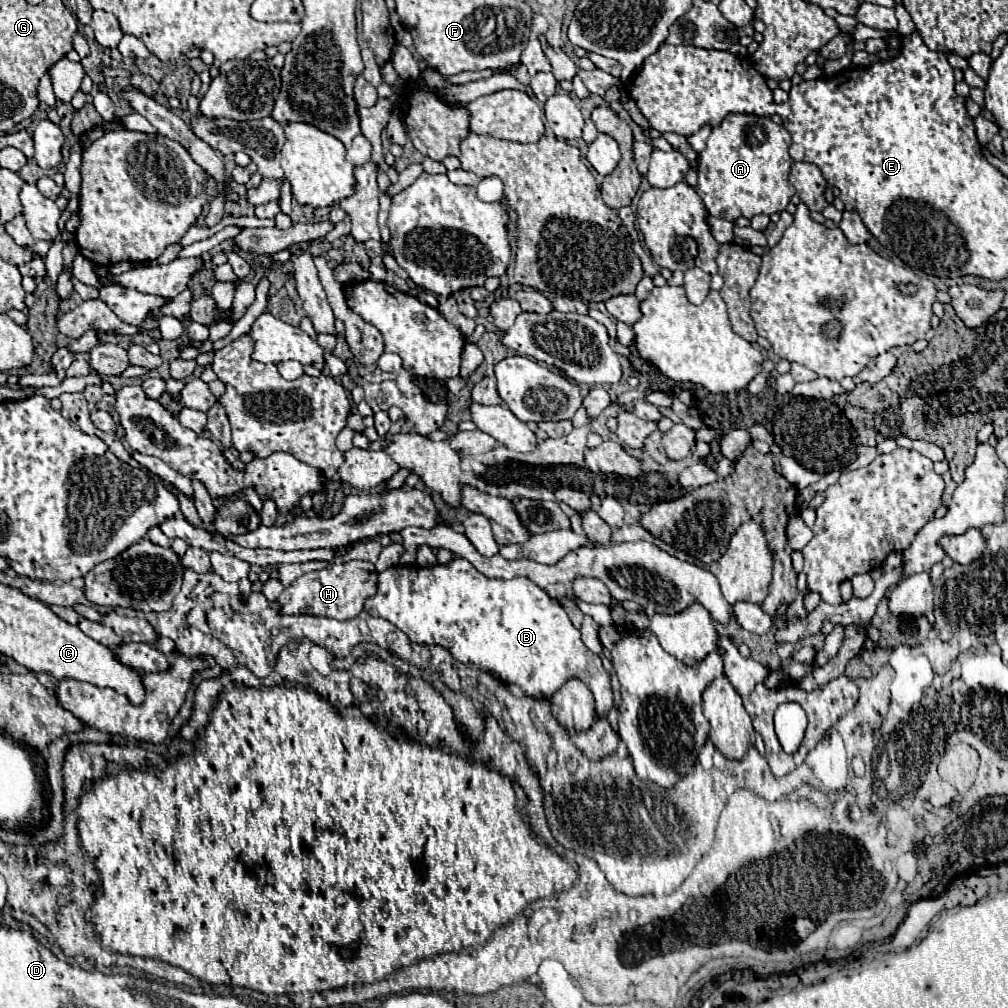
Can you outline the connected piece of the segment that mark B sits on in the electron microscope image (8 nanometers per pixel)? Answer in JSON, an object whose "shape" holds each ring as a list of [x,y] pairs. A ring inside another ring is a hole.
{"shape":[[[461,557],[451,559],[447,565],[435,565],[421,571],[421,575],[419,569],[395,565],[379,573],[377,593],[365,601],[363,609],[369,615],[381,617],[399,627],[413,643],[445,647],[457,661],[471,663],[483,673],[497,677],[501,683],[519,685],[527,697],[549,699],[565,681],[577,677],[593,691],[595,703],[601,703],[601,717],[607,717],[609,709],[613,707],[611,677],[603,667],[601,657],[583,645],[581,633],[577,627],[573,627],[565,609],[527,577],[515,577],[511,581],[489,579],[477,573],[477,569]]]}

